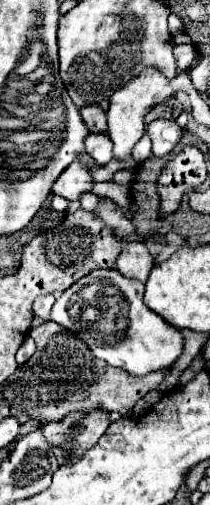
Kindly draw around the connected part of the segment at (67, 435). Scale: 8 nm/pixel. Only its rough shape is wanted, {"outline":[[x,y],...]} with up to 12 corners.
{"outline":[[104,409],[42,425],[58,465],[94,447],[110,425]]}

